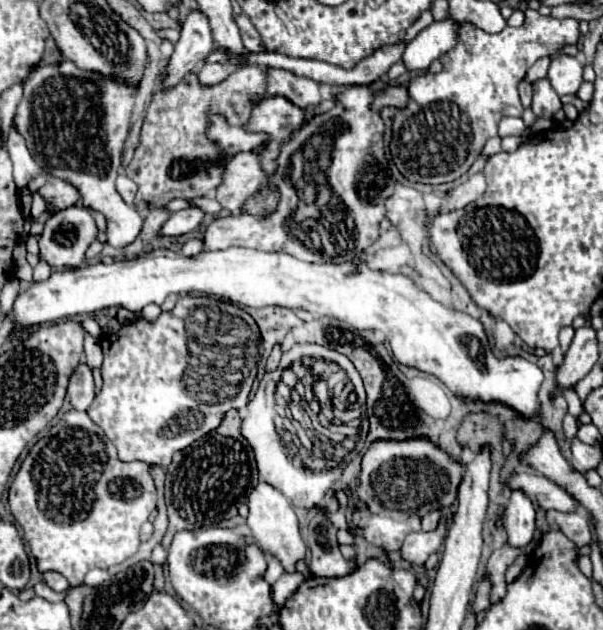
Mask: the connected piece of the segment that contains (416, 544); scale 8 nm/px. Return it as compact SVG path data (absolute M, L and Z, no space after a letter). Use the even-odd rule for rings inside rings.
M442 518L440 526L432 532L412 532L412 534L408 534L402 548L400 548L402 556L410 564L424 564L432 552L438 552L440 542L444 542L444 538L450 530L450 524L452 524L450 518Z

